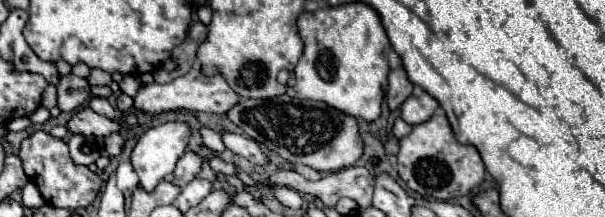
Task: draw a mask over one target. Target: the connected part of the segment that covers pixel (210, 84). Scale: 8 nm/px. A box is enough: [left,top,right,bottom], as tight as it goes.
[135,62,241,114]

